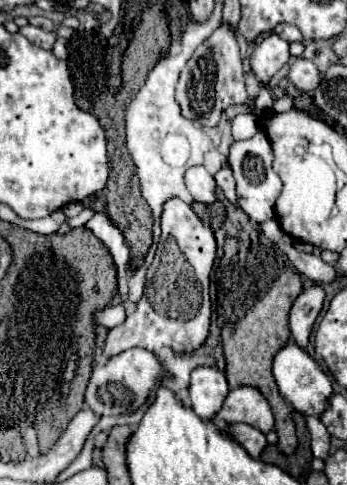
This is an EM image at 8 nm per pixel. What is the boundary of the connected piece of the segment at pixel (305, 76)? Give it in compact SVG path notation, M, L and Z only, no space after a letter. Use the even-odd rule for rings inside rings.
M297 58L297 62L293 64L293 68L289 70L289 76L287 76L299 90L303 92L313 92L317 86L319 86L319 80L321 80L321 72L319 68L311 62L311 60L305 60L305 58Z

